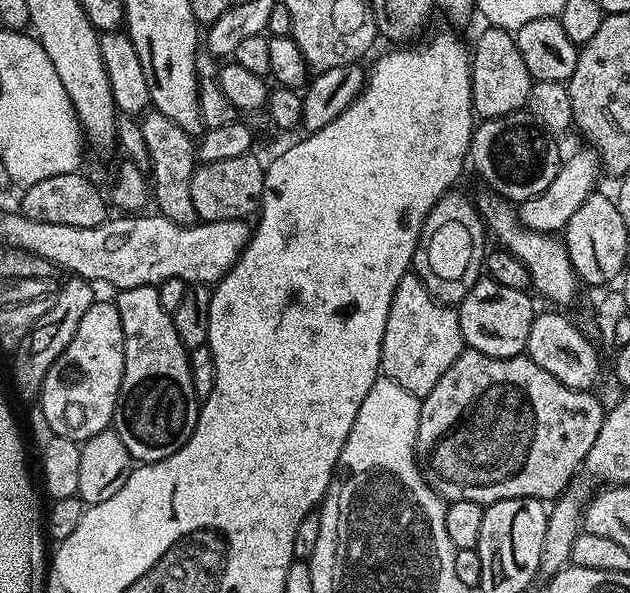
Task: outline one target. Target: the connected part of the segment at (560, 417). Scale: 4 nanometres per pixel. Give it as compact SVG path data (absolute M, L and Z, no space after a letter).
M464 348L453 363L453 367L449 367L449 371L445 371L445 375L441 375L441 379L433 387L433 391L429 391L429 395L422 398L423 406L415 436L415 460L419 463L419 472L422 473L427 486L448 503L469 499L473 503L486 507L495 501L517 499L518 497L532 497L544 503L554 502L555 498L576 480L575 472L580 472L583 460L589 455L589 447L593 447L593 442L597 439L597 431L601 431L605 405L602 405L593 394L594 392L591 391L565 387L565 383L553 379L553 375L549 375L549 371L537 367L537 363L533 363L533 359L526 355L490 357L476 349Z

